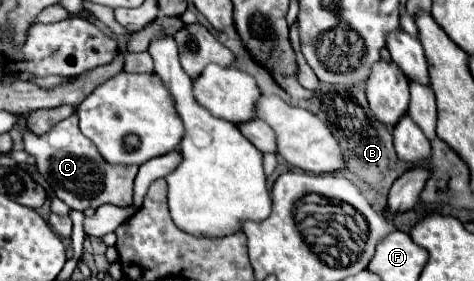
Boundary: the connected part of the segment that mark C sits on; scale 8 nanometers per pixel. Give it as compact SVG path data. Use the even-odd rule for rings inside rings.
M77 114L61 120L43 136L35 136L31 130L27 130L23 140L25 152L37 158L39 172L55 190L57 198L61 198L71 210L83 212L103 204L129 206L129 202L133 202L133 178L137 176L139 166L109 166L109 162L101 160L93 142L81 134Z

